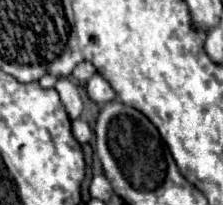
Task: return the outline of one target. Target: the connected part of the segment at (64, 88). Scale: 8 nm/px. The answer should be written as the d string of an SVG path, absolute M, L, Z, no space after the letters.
M59 78L57 84L55 84L55 90L59 92L59 98L69 114L71 120L77 120L81 118L81 112L83 112L83 100L79 96L79 88L77 84L73 84L69 78Z

